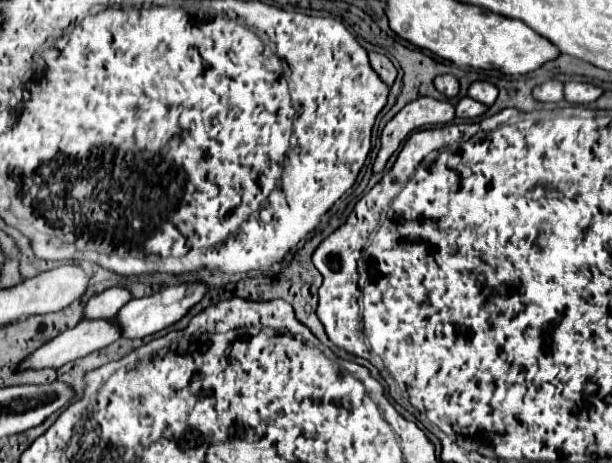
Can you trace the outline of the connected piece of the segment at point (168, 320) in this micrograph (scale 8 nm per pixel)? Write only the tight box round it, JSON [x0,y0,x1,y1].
[113,284,205,338]

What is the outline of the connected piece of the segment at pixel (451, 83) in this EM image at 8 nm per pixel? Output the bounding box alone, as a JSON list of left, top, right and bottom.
[435,74,459,98]

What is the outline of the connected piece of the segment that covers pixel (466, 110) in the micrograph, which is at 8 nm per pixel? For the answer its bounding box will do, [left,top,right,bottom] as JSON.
[455,96,487,118]

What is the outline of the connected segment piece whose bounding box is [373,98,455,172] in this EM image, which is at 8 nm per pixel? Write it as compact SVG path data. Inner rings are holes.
M417 98L409 102L387 126L381 134L381 148L377 152L373 172L381 172L389 160L389 156L397 150L403 138L421 126L447 124L455 118L455 108L449 102L441 102L435 98Z

